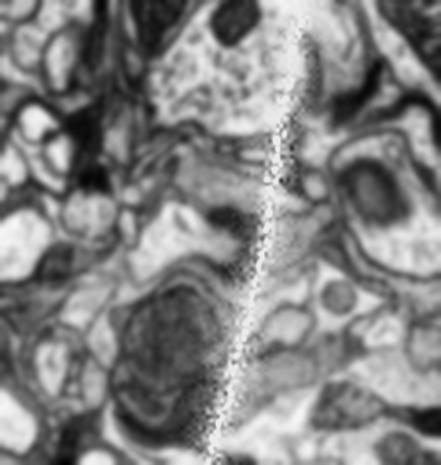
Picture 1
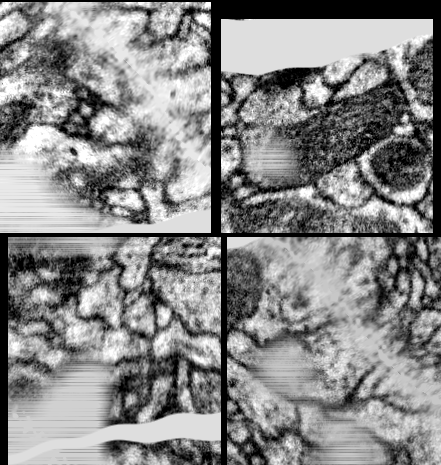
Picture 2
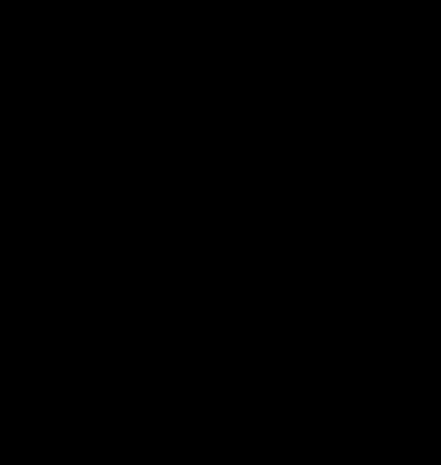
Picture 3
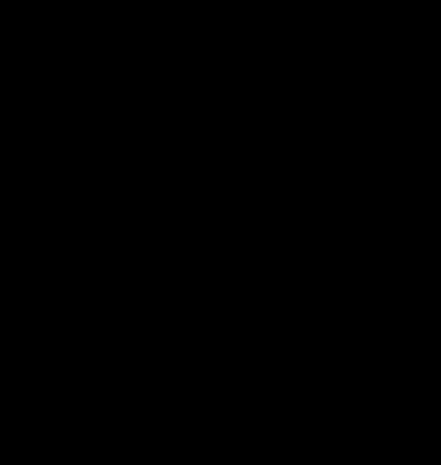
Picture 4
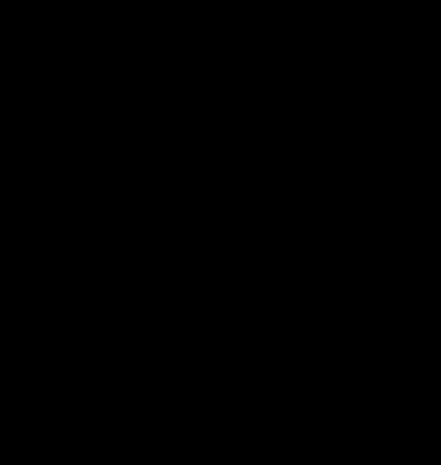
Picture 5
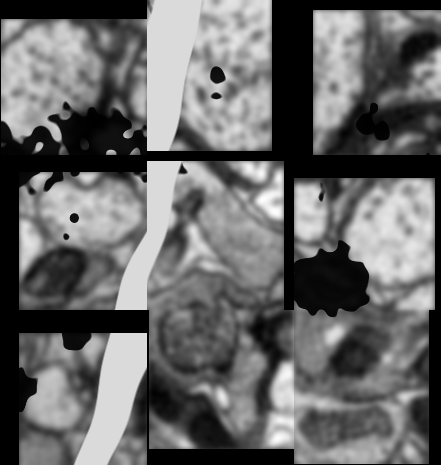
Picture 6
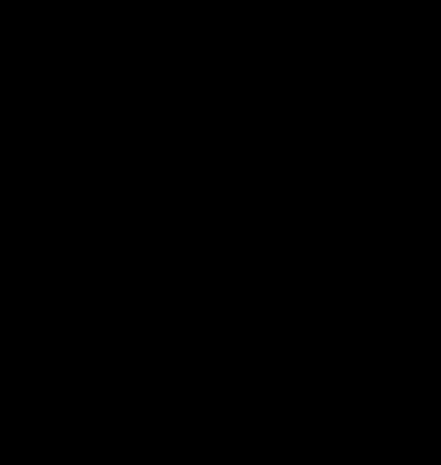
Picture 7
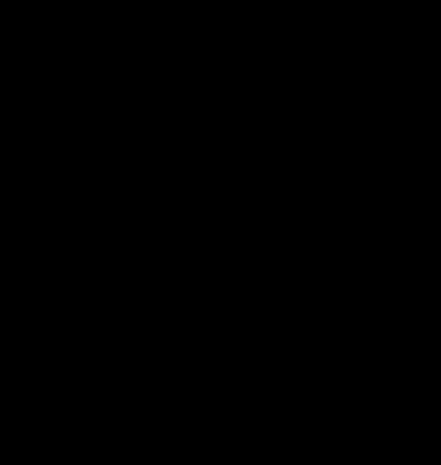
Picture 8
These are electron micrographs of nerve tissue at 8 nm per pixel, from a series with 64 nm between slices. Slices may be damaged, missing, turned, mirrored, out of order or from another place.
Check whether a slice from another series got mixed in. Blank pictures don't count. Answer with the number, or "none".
2

